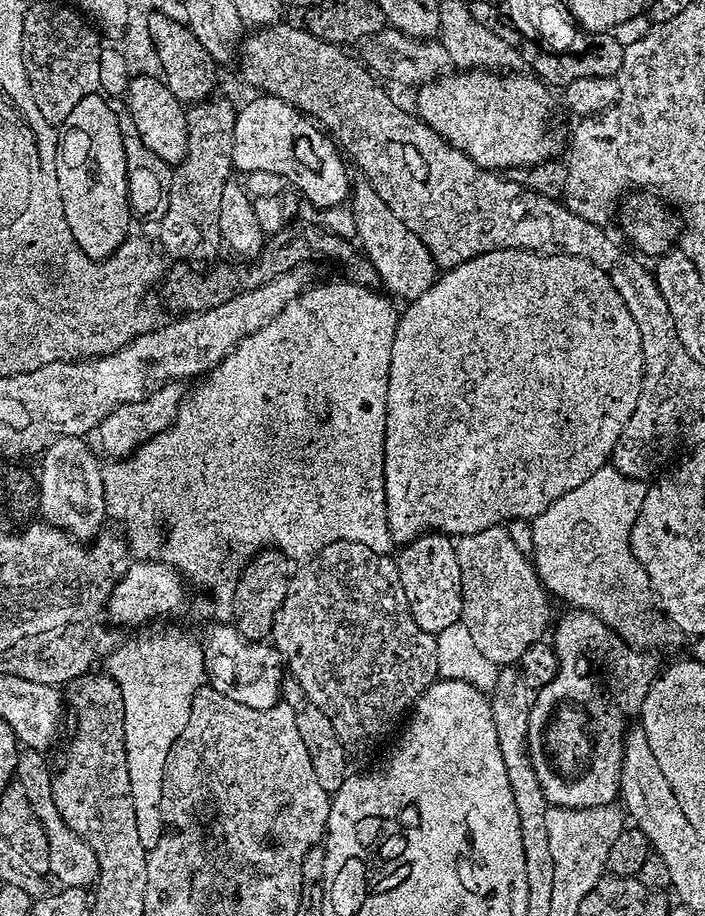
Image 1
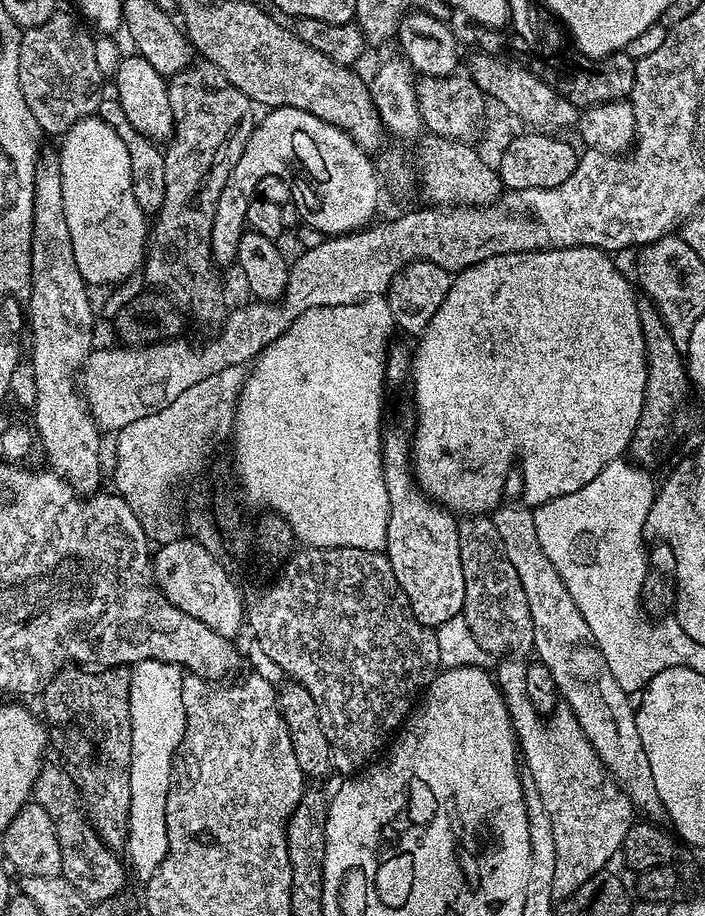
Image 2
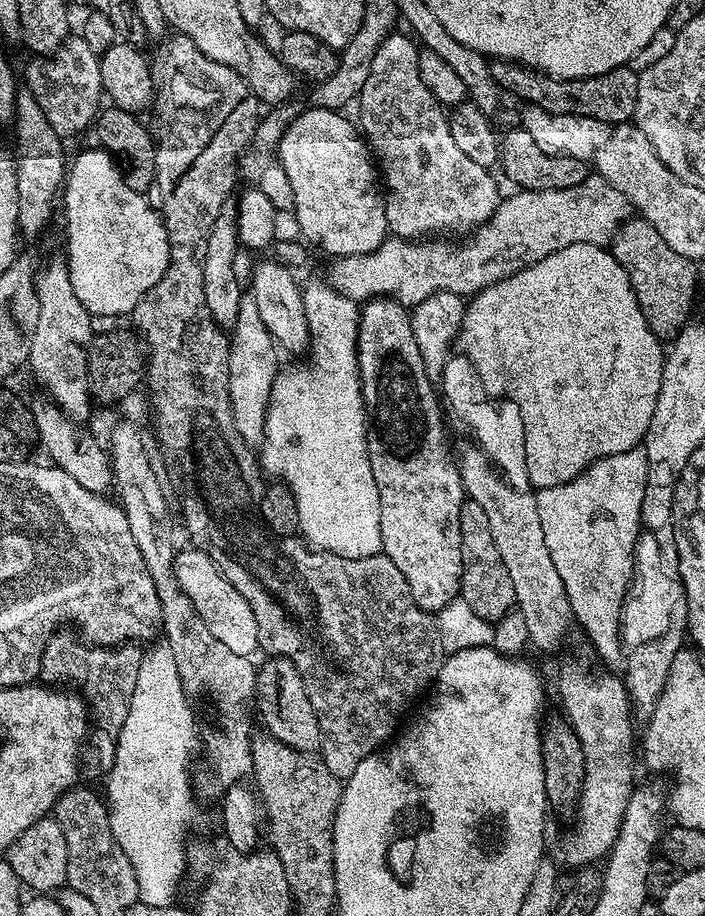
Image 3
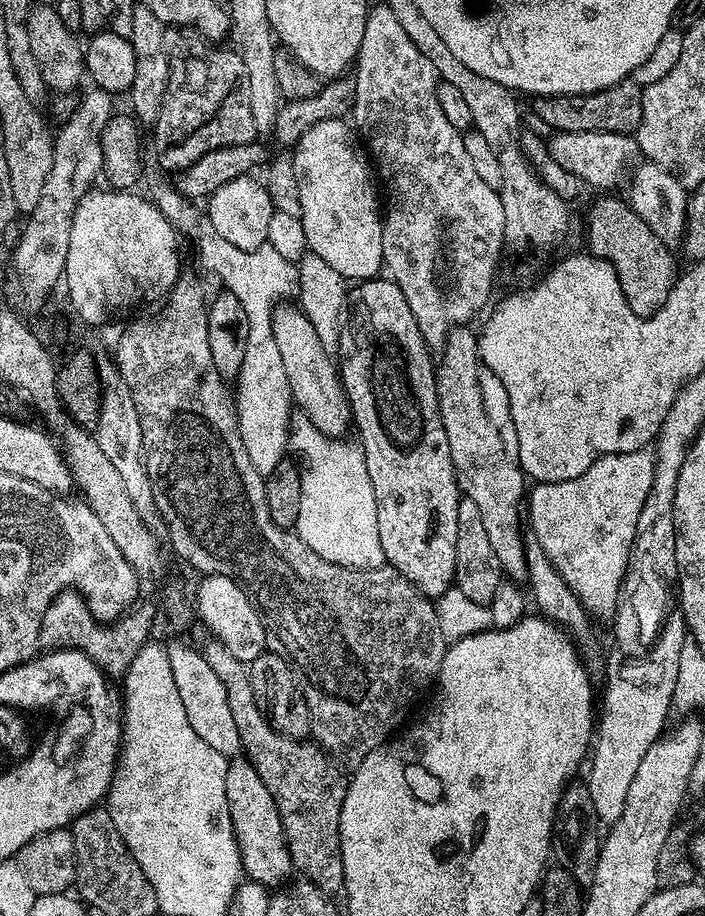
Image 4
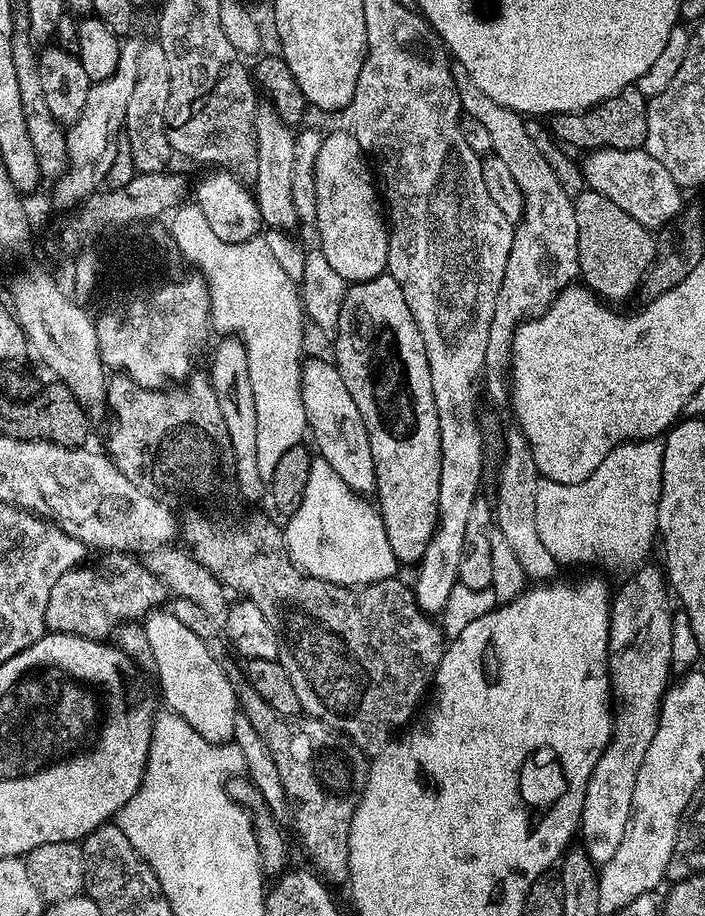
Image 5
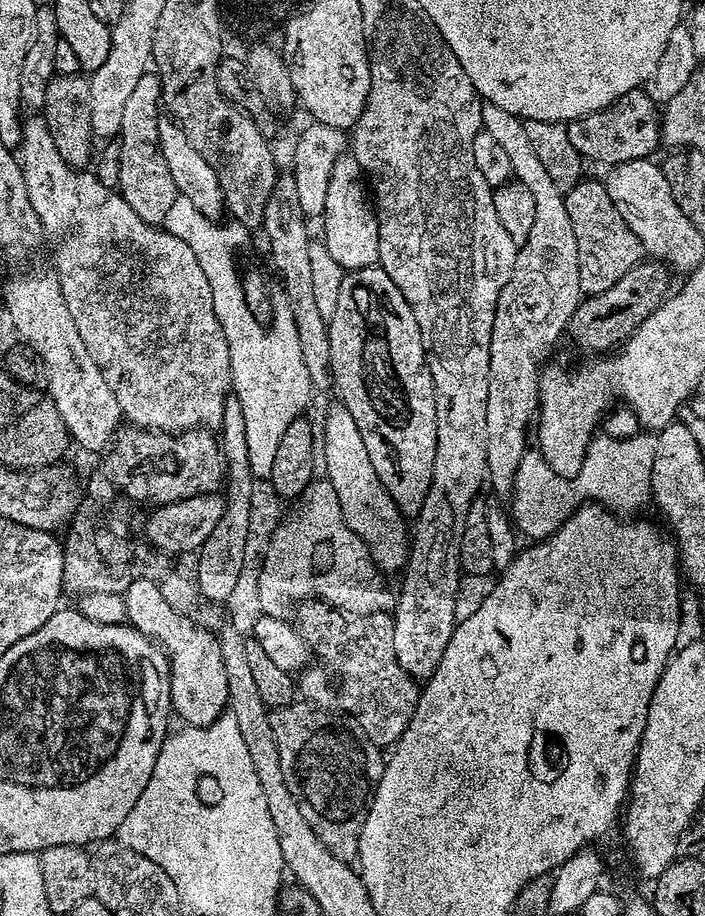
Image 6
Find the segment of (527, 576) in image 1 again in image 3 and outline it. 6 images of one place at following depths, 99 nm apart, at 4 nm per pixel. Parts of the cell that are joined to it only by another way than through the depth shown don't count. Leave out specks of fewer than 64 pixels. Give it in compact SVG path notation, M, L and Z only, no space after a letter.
M465 499L460 511L460 529L464 563L460 596L474 609L474 614L497 622L516 608L514 582L510 582L510 574L506 574L506 566L502 566L502 554L498 554L498 546L494 546L494 537L490 534L490 522L482 511L482 506L478 506L478 502Z

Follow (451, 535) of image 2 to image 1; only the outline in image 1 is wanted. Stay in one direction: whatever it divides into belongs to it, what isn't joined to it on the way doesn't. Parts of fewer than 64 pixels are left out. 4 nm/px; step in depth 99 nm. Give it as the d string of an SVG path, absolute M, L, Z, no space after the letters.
M428 532L403 545L399 552L400 556L395 557L395 562L400 568L402 590L406 590L406 602L414 622L418 622L423 632L433 634L446 630L446 626L459 624L462 586L453 537L446 536L443 532Z

